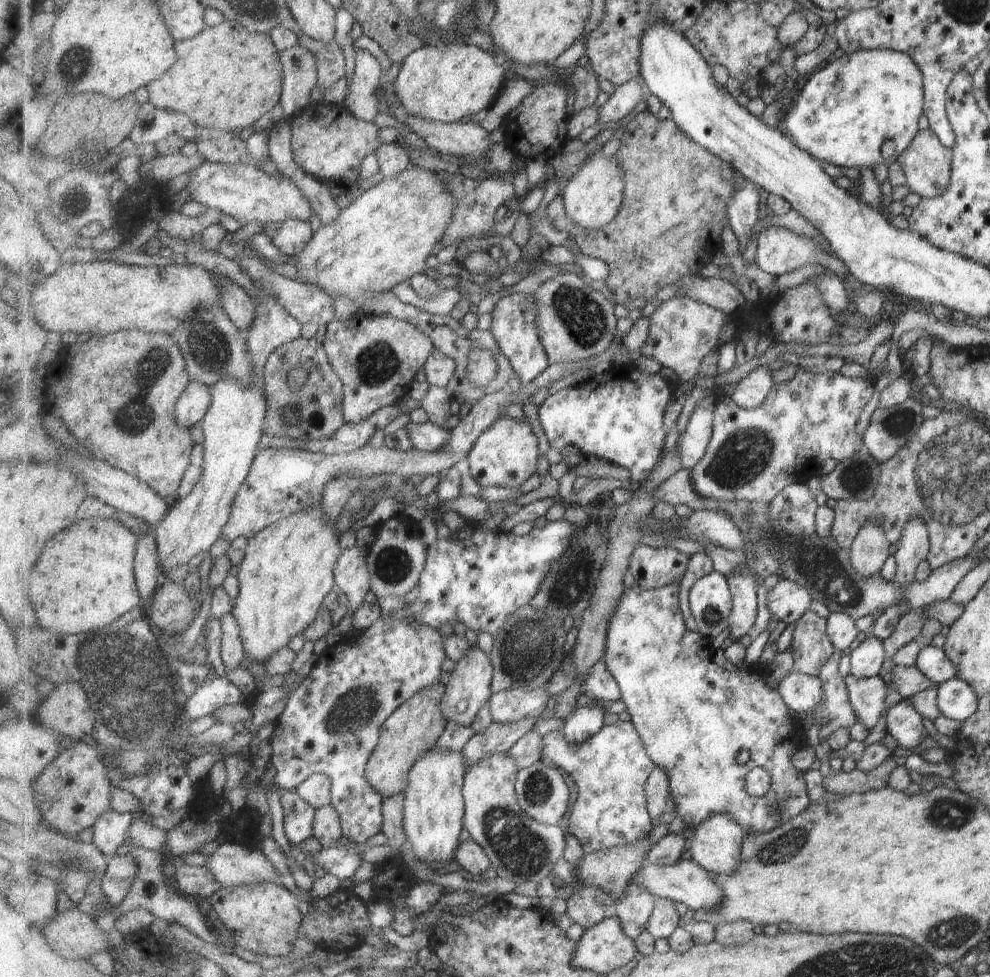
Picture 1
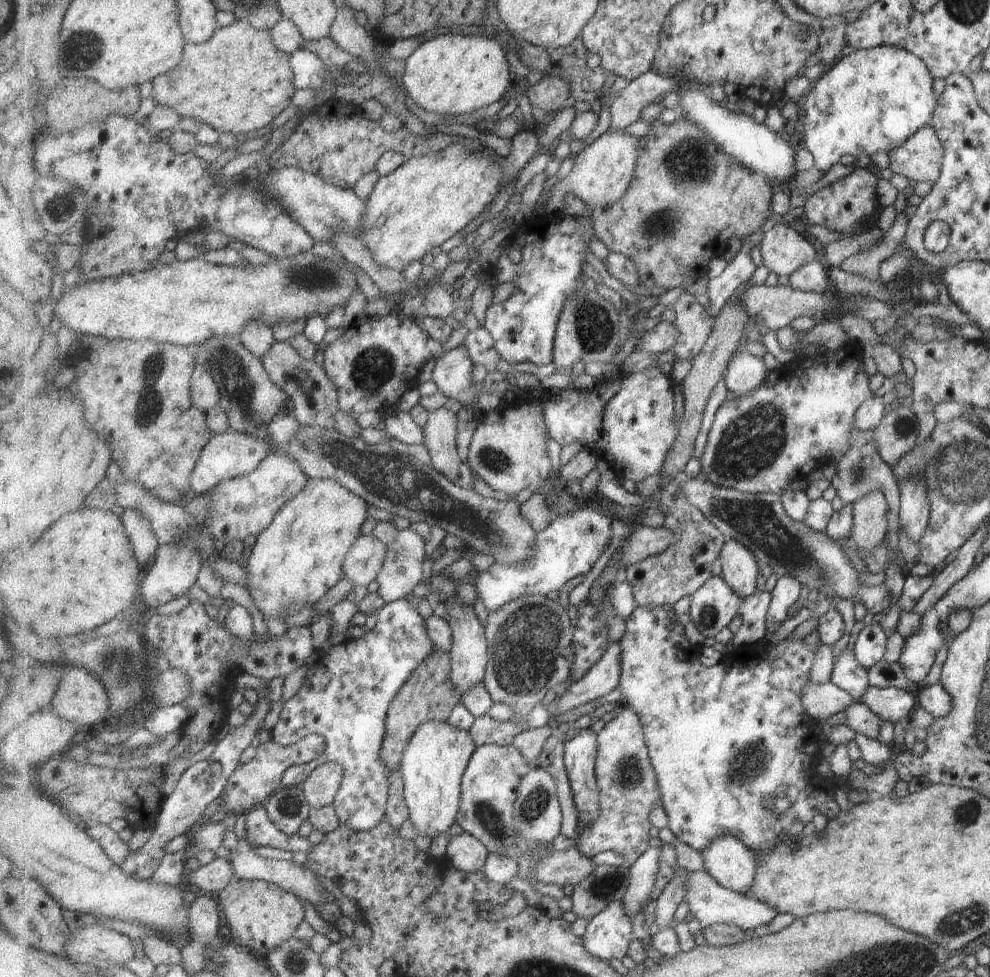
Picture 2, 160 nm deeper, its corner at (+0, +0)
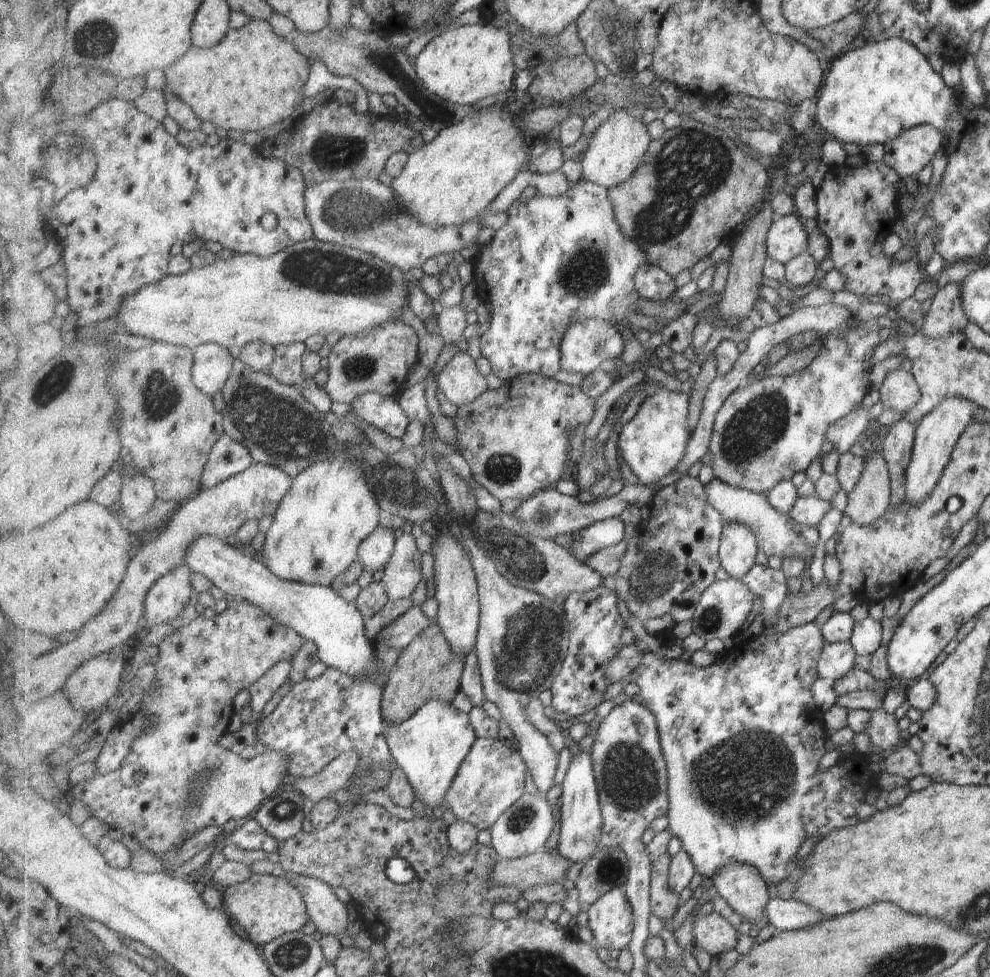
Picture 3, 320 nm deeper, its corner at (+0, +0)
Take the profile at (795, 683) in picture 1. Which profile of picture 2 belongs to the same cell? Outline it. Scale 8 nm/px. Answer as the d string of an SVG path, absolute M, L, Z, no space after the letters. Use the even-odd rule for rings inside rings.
M809 683L802 692L802 706L815 722L824 724L834 714L842 713L857 702L849 694L839 690L833 683L816 685Z

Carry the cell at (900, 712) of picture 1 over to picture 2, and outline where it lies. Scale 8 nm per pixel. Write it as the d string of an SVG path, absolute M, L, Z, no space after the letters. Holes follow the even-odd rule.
M867 685L866 691L861 694L858 702L867 706L881 720L885 719L894 723L896 720L908 718L914 699L903 689Z

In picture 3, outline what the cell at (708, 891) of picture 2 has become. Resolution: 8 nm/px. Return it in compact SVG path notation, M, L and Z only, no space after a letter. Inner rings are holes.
M771 898L766 906L768 922L778 931L811 928L825 920L822 914L799 899Z

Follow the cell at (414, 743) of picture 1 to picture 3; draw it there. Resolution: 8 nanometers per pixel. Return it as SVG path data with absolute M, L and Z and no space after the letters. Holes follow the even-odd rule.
M436 618L423 632L420 632L407 648L399 655L397 664L388 676L384 688L382 713L391 725L398 725L411 718L426 702L443 699L453 703L456 694L461 690L462 674L465 660L450 645L442 626Z

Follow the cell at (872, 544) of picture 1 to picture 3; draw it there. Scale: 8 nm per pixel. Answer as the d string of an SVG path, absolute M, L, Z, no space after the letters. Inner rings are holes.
M876 442L867 443L866 455L855 486L846 494L845 513L855 525L871 524L890 502L888 470L876 448Z

